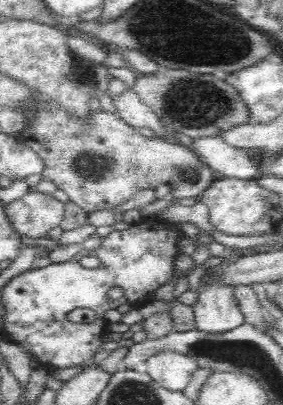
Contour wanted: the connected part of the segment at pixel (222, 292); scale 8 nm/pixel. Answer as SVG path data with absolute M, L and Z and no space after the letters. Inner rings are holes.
M223 283L200 286L197 303L192 306L195 329L205 334L220 335L244 323L233 290Z

